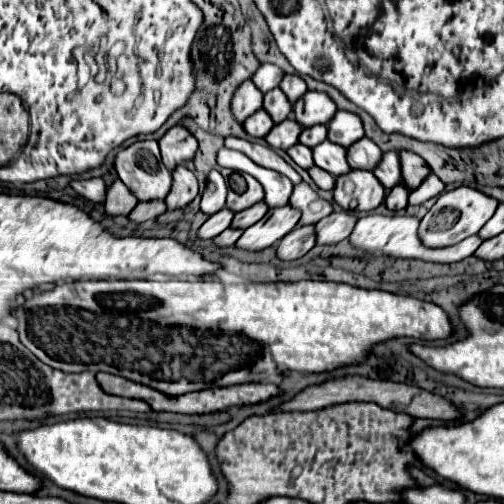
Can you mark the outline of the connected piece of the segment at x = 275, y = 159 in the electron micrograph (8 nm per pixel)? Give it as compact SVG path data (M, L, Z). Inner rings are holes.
M226 138L224 140L224 146L230 148L230 150L238 150L242 154L246 154L250 160L254 160L256 164L264 166L264 168L270 168L270 170L276 170L280 174L284 174L286 178L290 178L292 184L300 184L302 178L298 176L298 172L286 162L282 160L270 146L262 146L262 144L252 144L248 140L242 140L242 138Z

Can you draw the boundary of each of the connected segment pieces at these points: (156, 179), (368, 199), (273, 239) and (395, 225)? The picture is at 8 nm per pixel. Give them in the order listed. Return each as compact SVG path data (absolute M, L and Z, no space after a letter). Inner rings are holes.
M136 140L114 160L120 180L138 200L164 200L172 186L170 170L160 160L156 140Z
M350 170L336 178L336 186L332 190L334 202L342 206L342 210L350 210L348 204L352 198L358 200L358 210L370 212L380 206L386 198L386 190L380 186L376 176L366 170Z
M292 206L272 208L268 216L254 226L246 228L244 234L238 238L236 246L244 250L264 250L284 238L300 220L300 212Z
M370 214L370 216L364 216L364 218L358 220L358 224L356 224L356 228L354 228L354 232L348 240L356 248L372 252L372 254L384 254L384 256L390 256L390 258L406 258L406 260L424 260L424 262L436 262L436 264L460 262L460 260L472 256L476 252L476 248L482 244L480 236L470 236L470 238L454 244L454 246L432 250L432 248L426 248L420 242L416 230L418 230L418 218L414 218L414 216L378 216L378 214Z

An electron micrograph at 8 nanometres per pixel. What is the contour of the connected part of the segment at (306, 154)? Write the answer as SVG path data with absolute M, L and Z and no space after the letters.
M294 144L292 150L288 150L288 156L304 170L308 170L310 166L314 166L314 160L312 160L312 150L306 148L304 144Z

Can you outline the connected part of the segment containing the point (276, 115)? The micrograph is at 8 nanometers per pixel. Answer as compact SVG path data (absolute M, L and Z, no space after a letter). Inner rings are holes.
M274 88L272 92L264 94L264 106L262 108L270 114L274 124L280 124L292 112L292 104L288 102L288 98L284 96L284 92L280 88Z

